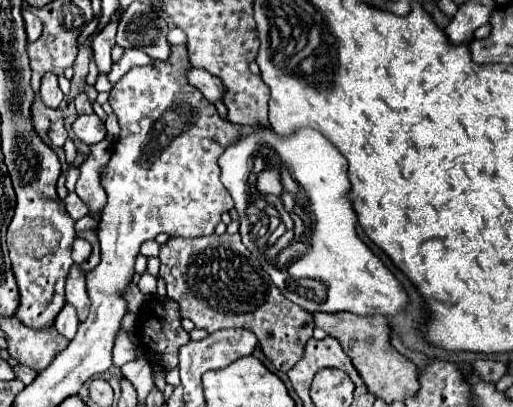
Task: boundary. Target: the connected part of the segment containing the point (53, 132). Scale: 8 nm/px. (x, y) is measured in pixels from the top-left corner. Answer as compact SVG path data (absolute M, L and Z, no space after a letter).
M55 120L53 124L51 124L51 128L49 128L49 138L51 138L51 142L55 144L55 146L63 146L65 144L65 140L67 140L67 128L65 128L65 124L63 124L63 120Z

